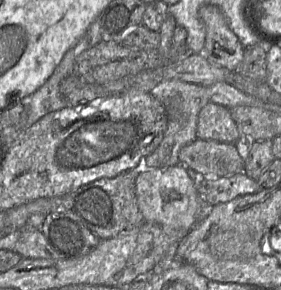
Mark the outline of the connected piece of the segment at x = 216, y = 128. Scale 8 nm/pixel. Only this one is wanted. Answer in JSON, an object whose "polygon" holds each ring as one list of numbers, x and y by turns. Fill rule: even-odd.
{"polygon":[[212,101,198,115,197,137,224,143,243,143,242,134,230,110]]}

